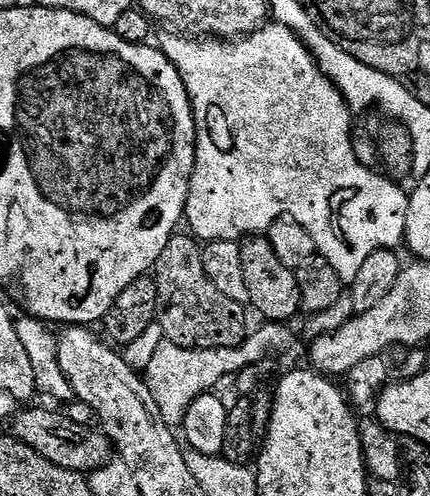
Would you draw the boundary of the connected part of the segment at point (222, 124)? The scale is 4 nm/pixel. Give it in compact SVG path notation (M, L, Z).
M272 21L264 24L260 30L247 35L246 38L224 40L222 38L208 38L203 36L184 36L178 32L168 33L168 38L161 43L163 55L172 62L185 84L191 97L191 107L195 113L195 171L191 177L191 187L187 197L186 225L190 233L200 243L220 242L229 240L239 242L248 236L259 236L270 230L279 218L290 218L292 222L301 224L309 236L313 236L318 257L328 262L345 280L354 280L361 266L373 252L378 250L395 250L404 245L407 237L407 217L409 216L409 194L402 190L398 181L392 180L386 173L374 174L365 163L359 159L355 151L355 142L351 139L351 117L353 111L343 99L343 94L333 83L323 75L323 70L315 60L315 55L308 50L302 38L294 34L287 26Z

